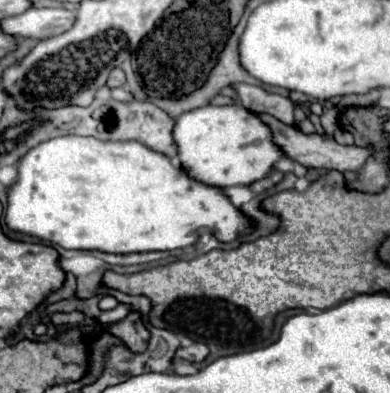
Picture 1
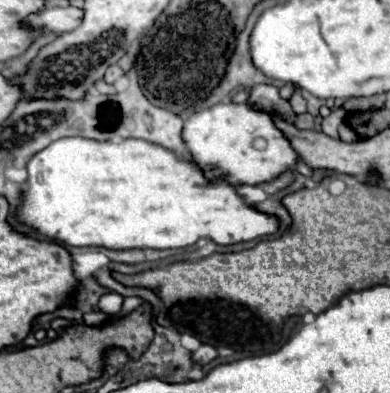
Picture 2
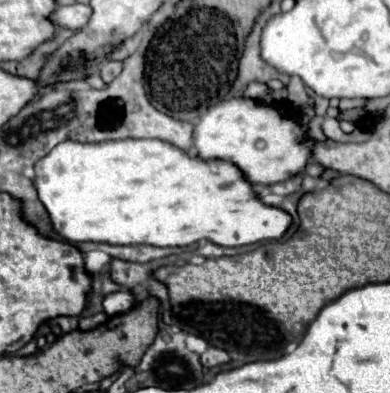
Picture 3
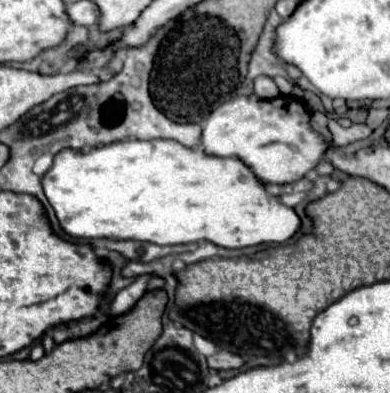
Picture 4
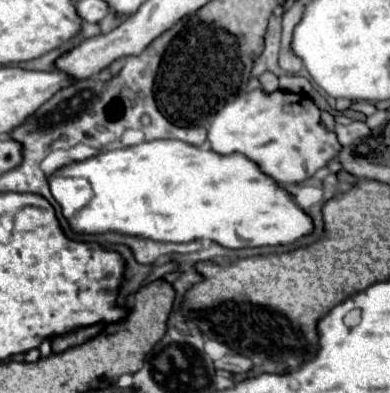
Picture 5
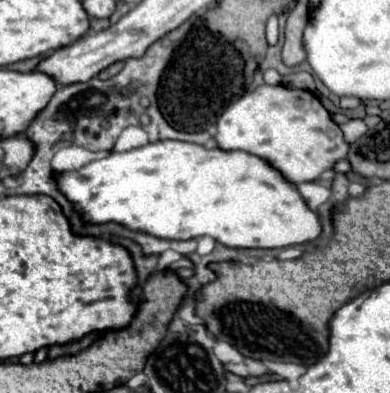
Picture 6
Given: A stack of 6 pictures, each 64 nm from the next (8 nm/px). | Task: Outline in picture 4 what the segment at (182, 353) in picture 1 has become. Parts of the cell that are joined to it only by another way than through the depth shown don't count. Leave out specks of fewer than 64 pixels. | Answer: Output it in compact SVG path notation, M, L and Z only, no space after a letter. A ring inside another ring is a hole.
M222 350L220 354L210 356L208 364L210 364L210 368L216 368L216 370L238 370L244 366L244 360L238 354Z

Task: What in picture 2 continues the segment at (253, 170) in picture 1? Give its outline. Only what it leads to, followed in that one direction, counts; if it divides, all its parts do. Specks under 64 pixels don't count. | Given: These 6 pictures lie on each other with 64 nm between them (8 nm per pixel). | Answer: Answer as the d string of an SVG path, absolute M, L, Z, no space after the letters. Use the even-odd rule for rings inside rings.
M228 102L194 112L184 120L182 138L198 166L216 168L230 184L272 182L300 162L296 160L296 152L292 152L292 144L288 144L288 140L280 136L280 128L272 124L272 116L248 104Z

